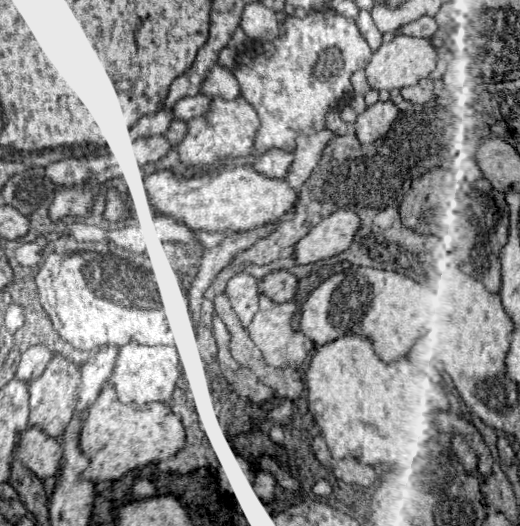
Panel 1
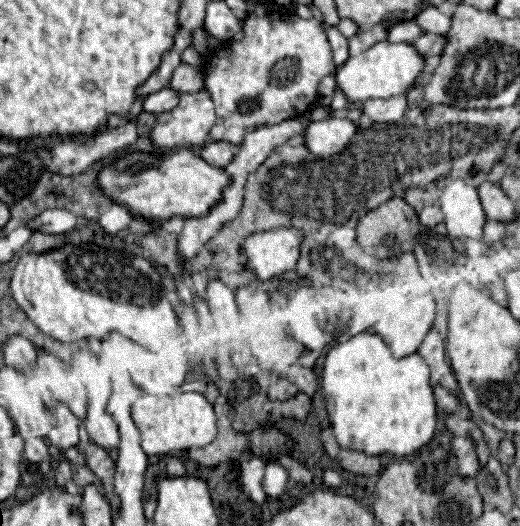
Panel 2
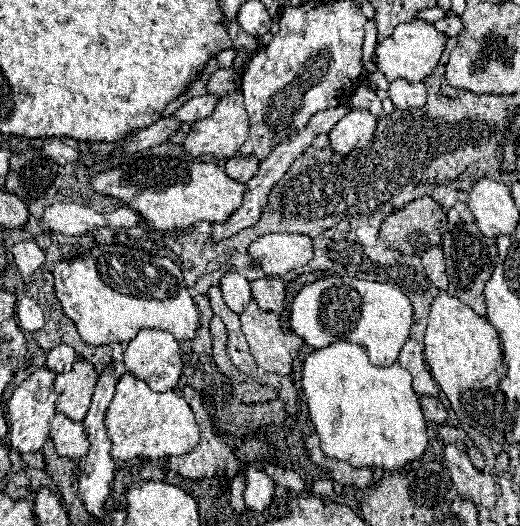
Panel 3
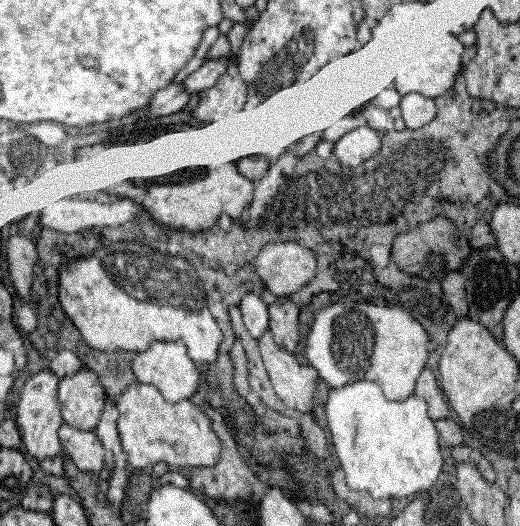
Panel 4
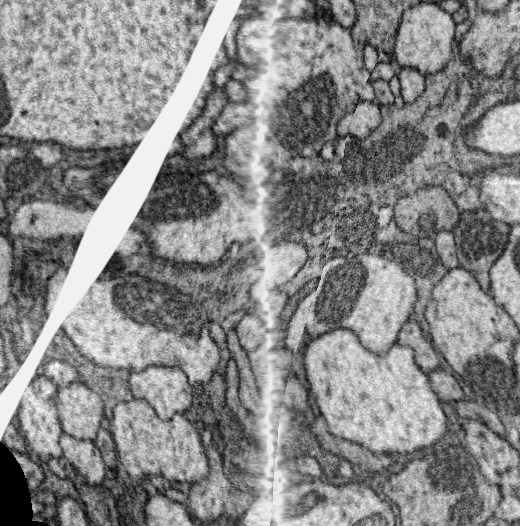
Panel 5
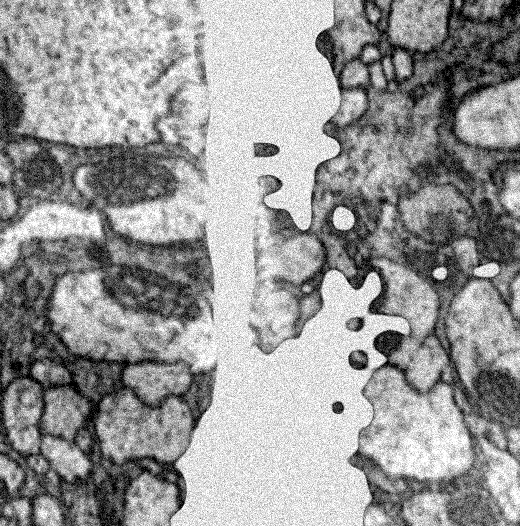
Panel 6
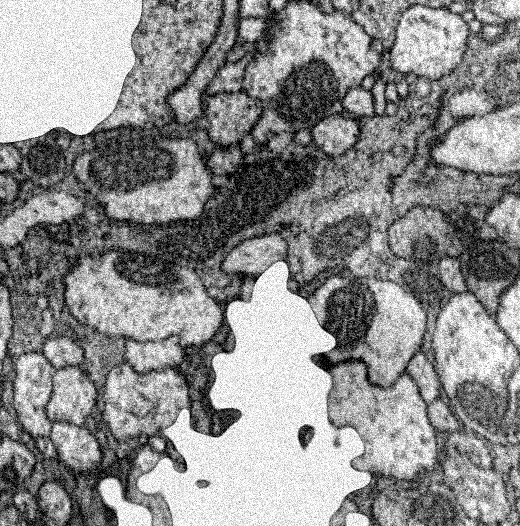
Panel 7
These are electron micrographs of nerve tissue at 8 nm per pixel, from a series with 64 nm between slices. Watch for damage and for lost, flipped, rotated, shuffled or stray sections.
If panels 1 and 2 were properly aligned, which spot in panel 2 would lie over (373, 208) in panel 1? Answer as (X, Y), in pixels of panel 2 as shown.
(327, 225)

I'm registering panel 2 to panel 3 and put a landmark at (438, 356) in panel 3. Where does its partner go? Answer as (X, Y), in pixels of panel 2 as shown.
(460, 350)

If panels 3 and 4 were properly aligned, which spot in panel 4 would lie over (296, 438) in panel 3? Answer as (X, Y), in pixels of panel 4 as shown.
(322, 473)

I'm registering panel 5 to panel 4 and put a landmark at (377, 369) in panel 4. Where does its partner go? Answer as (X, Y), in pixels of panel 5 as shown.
(355, 314)

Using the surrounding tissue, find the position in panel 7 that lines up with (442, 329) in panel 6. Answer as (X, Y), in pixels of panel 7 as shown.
(427, 342)

